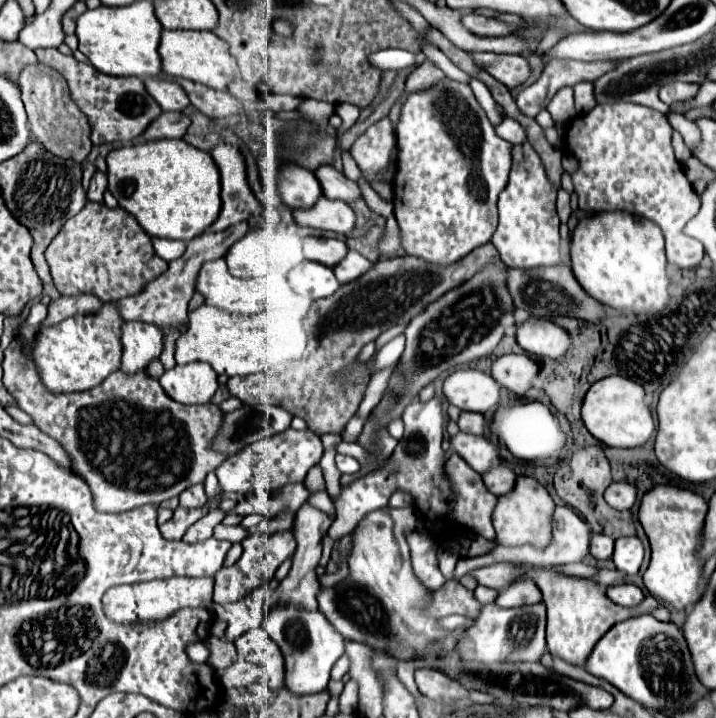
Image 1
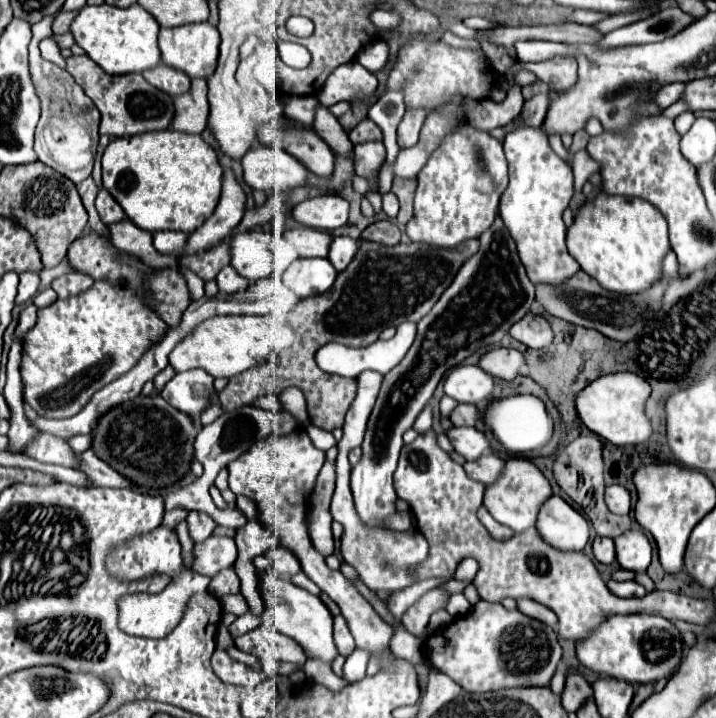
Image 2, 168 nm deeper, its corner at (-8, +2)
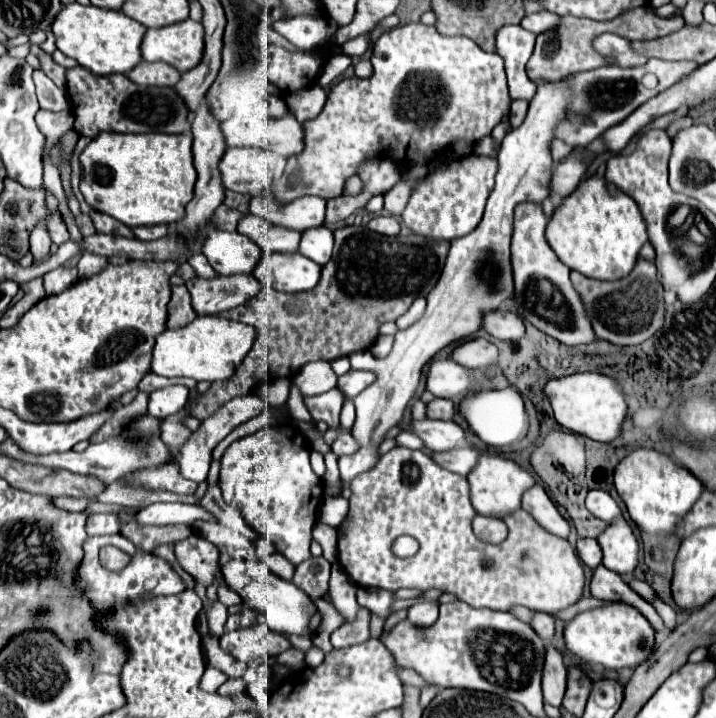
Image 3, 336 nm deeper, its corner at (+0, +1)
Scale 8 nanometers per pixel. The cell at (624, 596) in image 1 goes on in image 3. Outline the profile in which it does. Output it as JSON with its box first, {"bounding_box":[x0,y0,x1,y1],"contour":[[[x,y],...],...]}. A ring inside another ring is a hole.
{"bounding_box":[590,566,664,624],"contour":[[[598,566],[594,570],[592,582],[590,582],[590,592],[594,598],[600,600],[620,600],[630,606],[636,606],[640,612],[652,624],[664,624],[656,610],[650,603],[646,602],[642,596],[638,596],[616,572],[610,572],[604,566]]]}

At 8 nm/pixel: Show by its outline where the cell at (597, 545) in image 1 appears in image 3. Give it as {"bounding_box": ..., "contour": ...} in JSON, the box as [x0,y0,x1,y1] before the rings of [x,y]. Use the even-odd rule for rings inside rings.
{"bounding_box":[578,538,602,568],"contour":[[[580,538],[578,540],[578,556],[582,558],[582,562],[590,568],[596,568],[598,564],[602,564],[602,550],[600,550],[600,544],[596,540],[590,540],[590,538]]]}

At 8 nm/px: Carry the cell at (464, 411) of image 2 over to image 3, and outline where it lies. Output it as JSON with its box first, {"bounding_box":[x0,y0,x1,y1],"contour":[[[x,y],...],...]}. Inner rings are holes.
{"bounding_box":[428,398,454,420],"contour":[[[436,398],[434,402],[428,404],[428,418],[436,418],[436,420],[452,420],[454,418],[454,404],[452,400],[442,400]]]}

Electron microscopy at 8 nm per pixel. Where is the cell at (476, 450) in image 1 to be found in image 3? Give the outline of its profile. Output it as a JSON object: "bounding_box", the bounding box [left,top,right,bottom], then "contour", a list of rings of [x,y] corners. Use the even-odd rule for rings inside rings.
{"bounding_box":[412,420,468,452],"contour":[[[414,420],[412,432],[416,432],[432,452],[446,452],[458,446],[468,446],[464,430],[452,420]]]}

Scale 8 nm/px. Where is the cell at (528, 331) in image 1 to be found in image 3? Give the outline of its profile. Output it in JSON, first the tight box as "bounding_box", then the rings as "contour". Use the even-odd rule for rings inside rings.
{"bounding_box":[484,310,526,340],"contour":[[[496,310],[484,314],[484,330],[500,340],[518,340],[526,332],[524,320],[510,310]]]}

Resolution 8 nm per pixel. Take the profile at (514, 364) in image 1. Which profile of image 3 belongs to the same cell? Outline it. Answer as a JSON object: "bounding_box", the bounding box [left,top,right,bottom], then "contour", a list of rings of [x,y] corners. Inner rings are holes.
{"bounding_box":[452,338,498,368],"contour":[[[476,338],[458,346],[452,358],[464,368],[488,368],[498,362],[498,348],[484,338]]]}

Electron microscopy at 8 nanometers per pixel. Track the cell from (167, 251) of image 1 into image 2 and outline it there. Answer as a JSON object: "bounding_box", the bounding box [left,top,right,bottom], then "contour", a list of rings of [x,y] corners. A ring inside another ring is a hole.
{"bounding_box":[152,231,188,255],"contour":[[[156,231],[152,233],[152,237],[154,237],[154,247],[166,255],[176,255],[188,239],[188,235],[182,231]]]}

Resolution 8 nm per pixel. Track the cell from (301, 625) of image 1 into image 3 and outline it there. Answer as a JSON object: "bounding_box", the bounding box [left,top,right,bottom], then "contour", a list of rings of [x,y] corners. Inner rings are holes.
{"bounding_box":[222,560,312,636],"contour":[[[230,560],[226,566],[222,566],[222,574],[224,574],[226,584],[234,592],[240,594],[242,602],[248,608],[264,614],[270,630],[274,630],[278,634],[310,636],[310,618],[312,618],[310,604],[312,604],[312,600],[304,590],[300,590],[292,582],[282,580],[276,574],[272,574],[270,568],[260,560]]]}

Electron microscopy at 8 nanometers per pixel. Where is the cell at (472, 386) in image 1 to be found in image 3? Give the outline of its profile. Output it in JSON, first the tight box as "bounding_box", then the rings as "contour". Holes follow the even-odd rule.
{"bounding_box":[426,360,472,398],"contour":[[[432,360],[426,388],[438,398],[466,396],[472,388],[470,372],[454,360]]]}

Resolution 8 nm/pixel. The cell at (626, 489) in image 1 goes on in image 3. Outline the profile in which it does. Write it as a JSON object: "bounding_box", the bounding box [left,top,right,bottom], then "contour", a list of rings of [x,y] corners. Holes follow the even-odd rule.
{"bounding_box":[586,490,620,522],"contour":[[[590,490],[586,498],[586,508],[600,520],[612,522],[616,516],[620,516],[620,508],[616,500],[606,490]]]}

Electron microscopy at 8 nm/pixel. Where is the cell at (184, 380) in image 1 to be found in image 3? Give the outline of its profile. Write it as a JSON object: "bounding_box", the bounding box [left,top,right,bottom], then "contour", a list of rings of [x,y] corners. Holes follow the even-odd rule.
{"bounding_box":[148,384,188,418],"contour":[[[172,384],[150,394],[148,414],[156,418],[164,418],[184,408],[186,402],[188,402],[188,388],[182,384]]]}

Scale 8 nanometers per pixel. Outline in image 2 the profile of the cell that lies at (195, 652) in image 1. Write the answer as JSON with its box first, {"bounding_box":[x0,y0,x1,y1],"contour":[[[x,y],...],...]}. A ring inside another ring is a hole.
{"bounding_box":[212,651,264,687],"contour":[[[216,651],[212,655],[212,669],[218,675],[218,679],[226,681],[228,685],[254,687],[256,683],[260,683],[264,679],[264,673],[258,673],[252,667],[230,659],[226,651]]]}

